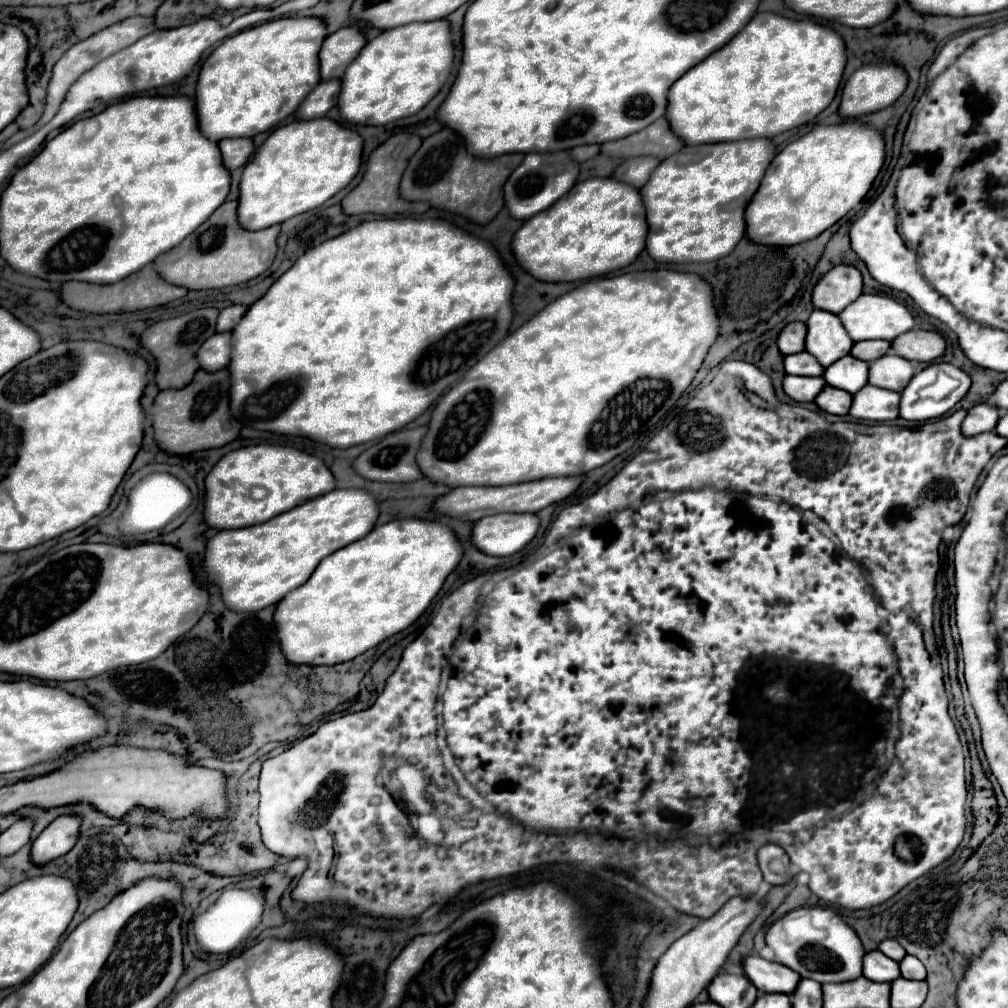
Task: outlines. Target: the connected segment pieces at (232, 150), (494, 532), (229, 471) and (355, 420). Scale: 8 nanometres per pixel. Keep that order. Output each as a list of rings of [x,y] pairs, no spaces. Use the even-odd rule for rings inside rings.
[[[224,139],[224,143],[218,143],[222,153],[222,163],[226,169],[238,169],[246,165],[248,157],[252,155],[252,139]]]
[[[500,513],[490,515],[474,523],[470,533],[470,543],[494,557],[506,557],[518,553],[524,545],[528,545],[538,531],[538,517],[532,513]]]
[[[250,445],[226,453],[206,475],[204,485],[204,523],[212,529],[240,529],[264,523],[312,497],[332,491],[334,477],[320,459],[304,451],[276,445]],[[256,485],[268,491],[260,501],[250,499],[250,489]]]
[[[400,217],[400,219],[374,219],[374,221],[366,221],[334,239],[328,239],[324,243],[320,243],[320,247],[312,247],[308,249],[280,279],[274,281],[274,285],[266,291],[264,297],[260,297],[256,303],[252,303],[248,307],[248,313],[242,315],[240,323],[232,329],[232,359],[228,363],[228,377],[230,377],[230,411],[232,411],[232,417],[236,417],[242,425],[246,427],[254,427],[258,431],[272,431],[272,433],[282,433],[282,435],[296,435],[296,437],[308,437],[312,441],[320,441],[328,447],[334,447],[334,449],[348,449],[348,447],[354,447],[354,445],[360,445],[360,443],[366,443],[366,441],[372,441],[372,439],[378,439],[378,437],[384,437],[404,425],[408,425],[410,421],[414,421],[420,413],[424,413],[442,393],[444,389],[448,389],[450,385],[454,385],[458,379],[464,377],[464,373],[476,365],[482,355],[486,355],[492,347],[496,347],[496,343],[500,343],[504,339],[504,335],[508,333],[508,327],[510,327],[510,321],[512,321],[512,301],[510,301],[510,295],[512,295],[512,289],[514,289],[514,279],[512,275],[504,269],[504,263],[500,261],[498,257],[498,251],[486,243],[486,241],[480,241],[472,235],[468,235],[466,231],[450,225],[448,221],[442,221],[442,219],[408,219],[408,217]]]

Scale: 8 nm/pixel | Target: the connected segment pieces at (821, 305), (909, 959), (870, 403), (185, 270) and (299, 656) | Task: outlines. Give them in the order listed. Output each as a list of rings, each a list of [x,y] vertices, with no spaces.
[[[836,265],[820,277],[812,291],[812,305],[822,311],[840,313],[862,293],[862,277],[850,265]]]
[[[906,955],[900,961],[900,973],[902,973],[904,979],[914,979],[914,981],[924,981],[926,979],[924,965],[916,957],[912,957],[912,955]]]
[[[864,385],[856,395],[852,395],[850,415],[864,421],[890,421],[898,417],[898,403],[900,393]]]
[[[226,201],[214,211],[196,231],[192,231],[180,245],[162,253],[154,267],[158,275],[172,285],[188,291],[194,289],[222,289],[246,283],[264,273],[276,255],[276,235],[280,225],[262,231],[244,231],[236,221],[236,201]]]
[[[400,519],[374,527],[366,537],[322,559],[308,583],[280,599],[274,611],[274,623],[284,659],[292,665],[336,665],[404,631],[428,609],[446,577],[460,563],[460,557],[462,547],[456,535],[438,521]]]

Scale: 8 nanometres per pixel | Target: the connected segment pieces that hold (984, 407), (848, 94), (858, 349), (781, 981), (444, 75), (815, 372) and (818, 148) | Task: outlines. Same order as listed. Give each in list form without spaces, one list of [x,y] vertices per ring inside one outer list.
[[[980,403],[980,405],[974,405],[966,419],[962,421],[960,429],[962,429],[962,435],[970,437],[970,435],[976,435],[976,433],[986,433],[986,431],[994,431],[996,423],[1000,419],[1000,413],[994,405],[988,405],[988,403]]]
[[[882,63],[882,65],[868,65],[860,67],[850,75],[842,89],[842,101],[838,107],[838,113],[844,119],[856,119],[862,115],[870,115],[876,111],[882,111],[890,107],[906,89],[906,71],[894,63]]]
[[[858,341],[852,347],[852,357],[862,359],[866,363],[876,361],[880,355],[884,355],[890,349],[890,341]]]
[[[748,955],[742,961],[744,975],[750,979],[750,983],[764,993],[786,993],[790,995],[796,989],[796,983],[800,981],[800,975],[796,975],[792,969],[766,961],[760,955]]]
[[[446,21],[410,23],[382,31],[348,65],[338,95],[340,117],[350,125],[386,125],[418,113],[444,85],[452,69],[452,39]]]
[[[802,351],[802,353],[794,353],[794,355],[784,357],[784,371],[788,375],[820,377],[824,373],[824,367],[820,367],[820,363],[816,363],[816,359],[808,351]]]
[[[856,121],[840,125],[822,125],[814,127],[804,137],[786,145],[770,163],[768,171],[762,177],[758,191],[746,207],[746,239],[756,245],[770,247],[790,247],[818,237],[822,231],[832,227],[842,219],[860,199],[868,193],[872,181],[876,179],[884,163],[884,139],[882,133],[870,125]]]

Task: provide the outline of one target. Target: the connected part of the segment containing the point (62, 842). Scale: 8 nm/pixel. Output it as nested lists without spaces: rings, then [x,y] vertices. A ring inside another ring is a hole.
[[[62,815],[58,819],[54,819],[32,843],[30,861],[34,865],[46,865],[46,863],[66,855],[74,847],[76,839],[80,835],[78,827],[80,827],[80,817],[76,817],[76,815]]]

